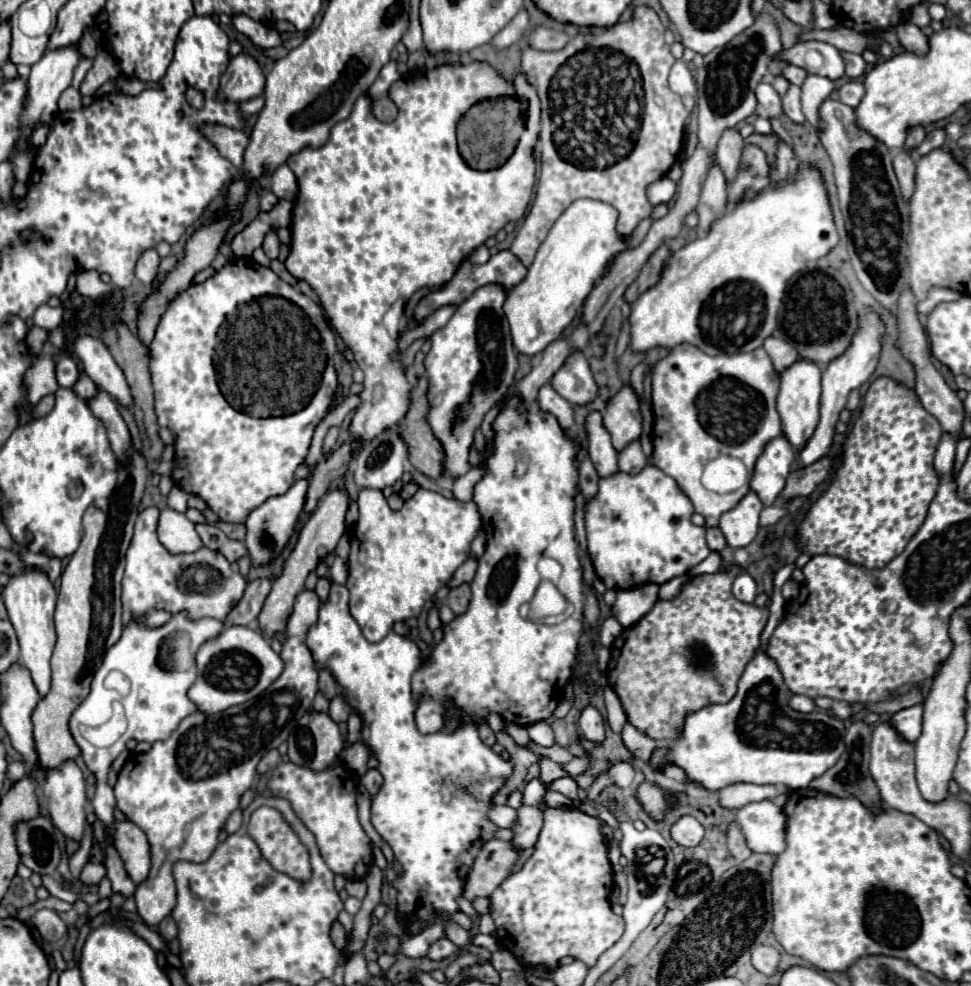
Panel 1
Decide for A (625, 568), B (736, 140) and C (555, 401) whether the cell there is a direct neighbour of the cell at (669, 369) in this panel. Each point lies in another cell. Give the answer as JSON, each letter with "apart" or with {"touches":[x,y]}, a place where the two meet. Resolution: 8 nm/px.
{"A":{"touches":[675,481]},"B":"apart","C":"apart"}

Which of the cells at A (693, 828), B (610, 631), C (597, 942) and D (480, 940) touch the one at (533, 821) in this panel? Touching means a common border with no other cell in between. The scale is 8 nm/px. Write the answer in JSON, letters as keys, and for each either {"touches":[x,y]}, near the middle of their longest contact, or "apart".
{"A":"apart","B":"apart","C":{"touches":[542,826]},"D":"apart"}

